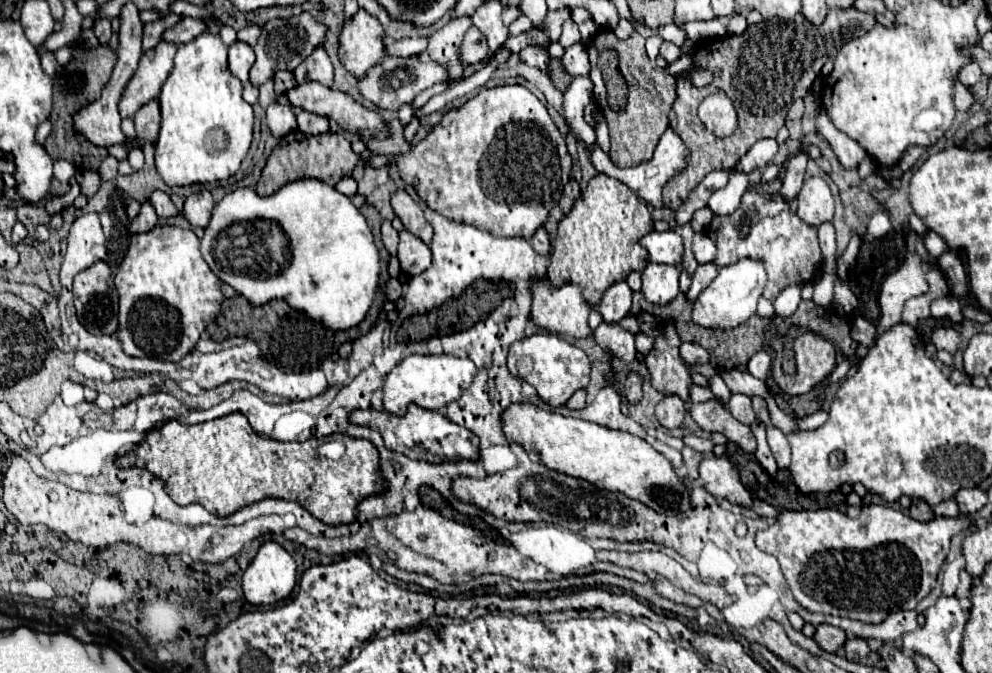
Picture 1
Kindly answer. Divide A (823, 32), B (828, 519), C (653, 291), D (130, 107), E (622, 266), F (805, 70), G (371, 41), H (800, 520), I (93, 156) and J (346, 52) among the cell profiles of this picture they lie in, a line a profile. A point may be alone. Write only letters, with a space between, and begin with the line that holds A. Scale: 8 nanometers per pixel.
A F
B H
C
D
E
G J
I

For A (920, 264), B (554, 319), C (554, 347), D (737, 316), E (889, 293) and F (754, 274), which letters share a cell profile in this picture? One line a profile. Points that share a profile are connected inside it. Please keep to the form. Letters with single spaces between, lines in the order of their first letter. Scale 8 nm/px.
A E
B
C
D F

